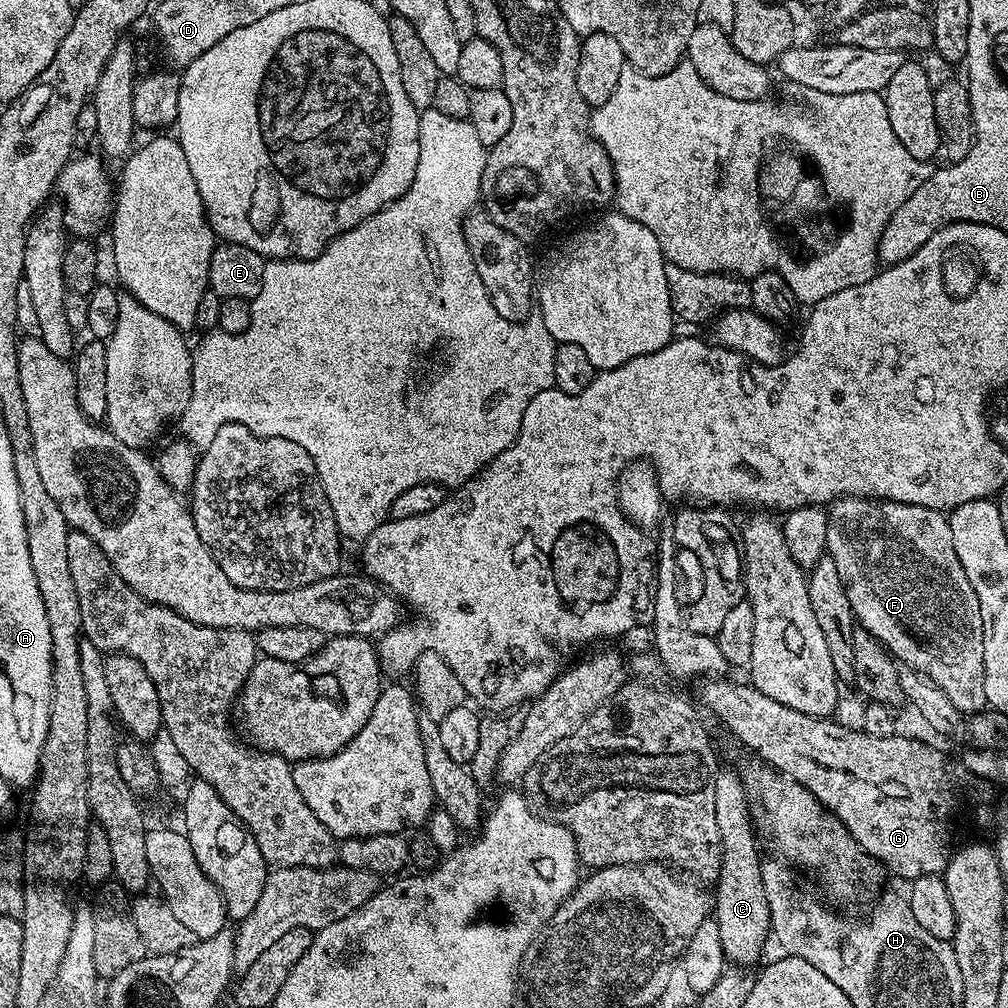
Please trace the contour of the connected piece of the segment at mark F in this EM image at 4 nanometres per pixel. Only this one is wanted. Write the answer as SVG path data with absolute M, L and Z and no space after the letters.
M843 496L840 500L832 501L827 509L828 525L826 526L826 555L834 562L834 566L838 566L838 578L842 578L842 586L846 586L846 598L850 598L850 606L852 613L856 616L859 627L865 628L871 633L872 637L880 641L889 653L903 667L912 668L915 672L921 672L926 678L930 678L930 682L934 686L938 686L942 690L942 694L946 694L946 698L950 698L950 702L954 702L954 706L962 714L979 714L988 708L988 699L986 698L986 690L984 689L984 663L982 662L982 650L984 649L984 635L982 634L982 610L978 602L978 594L974 594L974 586L970 586L970 578L966 578L966 570L962 570L962 562L958 562L958 554L954 554L954 537L950 535L950 526L948 525L947 515L943 511L927 508L926 506L918 506L917 504L903 504L902 502L894 502L893 500L874 500L862 496Z

